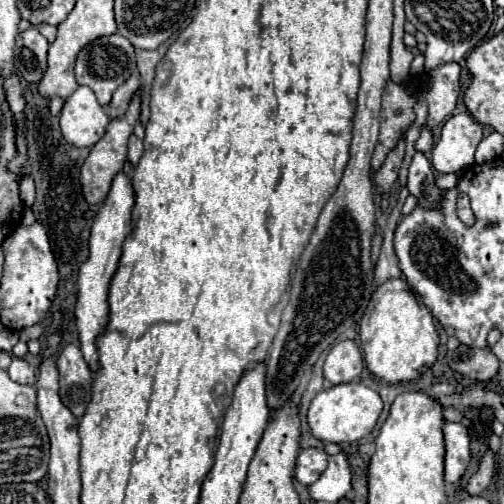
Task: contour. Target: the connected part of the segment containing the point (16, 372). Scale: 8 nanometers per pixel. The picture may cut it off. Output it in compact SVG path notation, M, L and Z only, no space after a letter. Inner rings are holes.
M14 356L12 364L8 368L8 374L18 384L34 384L36 382L36 372L34 372L34 368L24 358L16 358Z

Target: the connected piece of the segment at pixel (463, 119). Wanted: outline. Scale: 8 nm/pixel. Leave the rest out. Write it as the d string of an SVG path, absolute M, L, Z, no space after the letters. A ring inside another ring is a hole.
M458 112L442 128L440 140L432 150L432 164L438 172L460 172L474 164L474 152L484 136L484 126L472 114Z

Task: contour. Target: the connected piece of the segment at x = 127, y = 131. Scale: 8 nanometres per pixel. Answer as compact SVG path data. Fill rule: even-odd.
M134 96L134 100L130 102L126 114L122 118L110 120L110 124L106 128L106 134L92 146L88 158L84 160L84 164L80 168L80 184L82 184L82 194L84 194L88 204L104 202L104 198L110 190L112 178L122 170L122 166L126 162L126 156L128 156L126 154L128 152L128 138L134 132L134 124L138 122L138 114L140 114L140 98Z

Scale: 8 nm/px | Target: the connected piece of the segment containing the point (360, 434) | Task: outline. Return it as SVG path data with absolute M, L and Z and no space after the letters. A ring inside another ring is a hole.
M360 382L338 384L316 394L316 398L308 408L308 426L312 436L318 438L320 442L332 442L332 444L356 442L372 432L380 412L382 412L382 400L372 388Z

